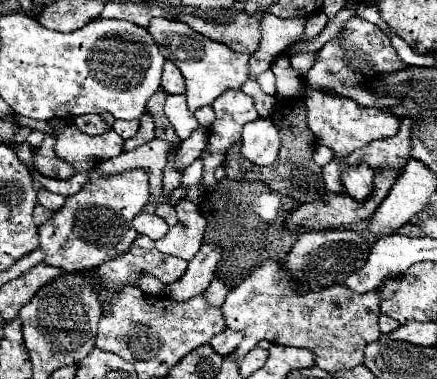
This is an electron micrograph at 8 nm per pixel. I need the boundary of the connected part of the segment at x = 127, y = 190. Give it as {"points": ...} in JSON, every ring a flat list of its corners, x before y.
{"points":[[125,171,115,177,93,175,93,179,89,179,79,193,67,197,61,211,53,213,51,223,39,227,45,263,73,273,95,269,101,263,123,255,137,237,133,219,141,213,147,201,149,191,145,171]]}

